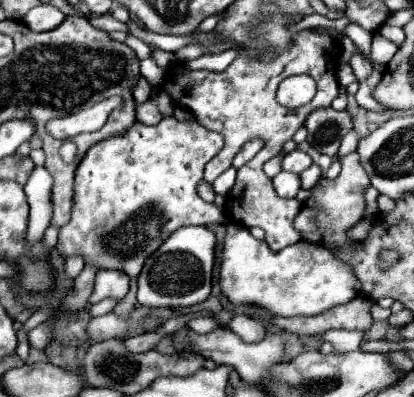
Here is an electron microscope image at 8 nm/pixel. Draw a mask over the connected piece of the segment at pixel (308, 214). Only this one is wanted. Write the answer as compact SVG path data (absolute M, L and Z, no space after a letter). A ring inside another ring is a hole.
M356 152L346 154L340 158L342 162L342 172L336 180L320 180L312 190L314 194L304 202L304 208L300 216L296 218L296 230L302 234L304 240L322 244L322 246L342 246L352 242L346 232L352 228L358 220L364 218L364 198L362 192L366 186L370 186L368 174L364 172L360 158Z

